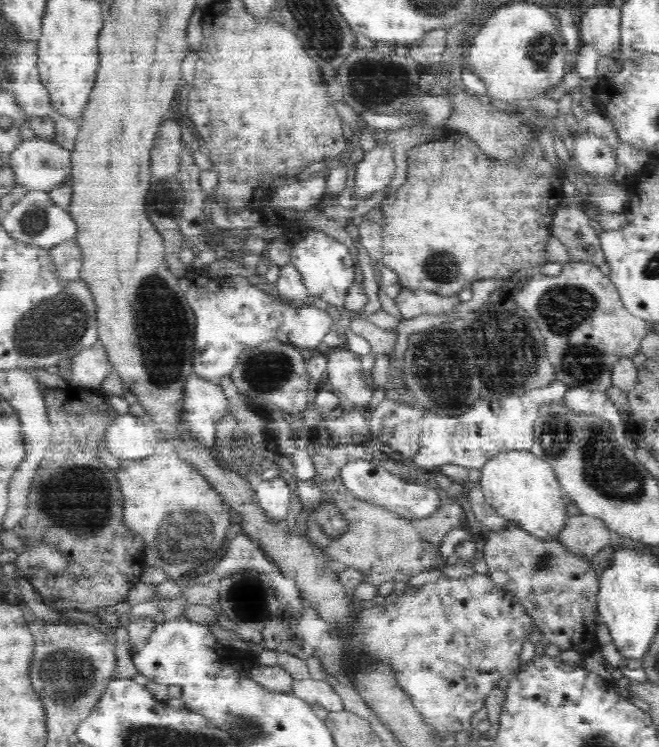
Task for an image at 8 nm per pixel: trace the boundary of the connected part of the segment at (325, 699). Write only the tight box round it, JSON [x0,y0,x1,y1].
[292,676,343,712]

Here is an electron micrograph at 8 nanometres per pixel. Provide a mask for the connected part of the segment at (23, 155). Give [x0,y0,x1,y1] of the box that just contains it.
[3,137,71,190]

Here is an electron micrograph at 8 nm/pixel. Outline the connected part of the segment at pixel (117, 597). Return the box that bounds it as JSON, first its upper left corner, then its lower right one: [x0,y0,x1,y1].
[13,387,146,614]

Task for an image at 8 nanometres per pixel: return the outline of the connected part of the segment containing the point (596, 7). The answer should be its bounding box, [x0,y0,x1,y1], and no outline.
[577,1,620,55]

